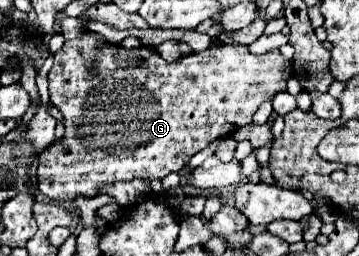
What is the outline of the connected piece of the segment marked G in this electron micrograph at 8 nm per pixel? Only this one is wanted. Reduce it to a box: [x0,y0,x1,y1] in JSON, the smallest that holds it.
[38,33,292,201]

